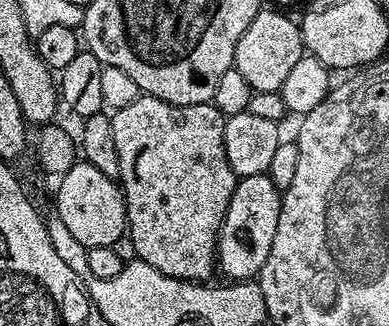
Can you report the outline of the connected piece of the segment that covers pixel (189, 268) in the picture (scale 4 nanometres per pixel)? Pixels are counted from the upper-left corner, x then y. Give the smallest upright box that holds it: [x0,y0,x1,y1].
[110,94,239,282]

